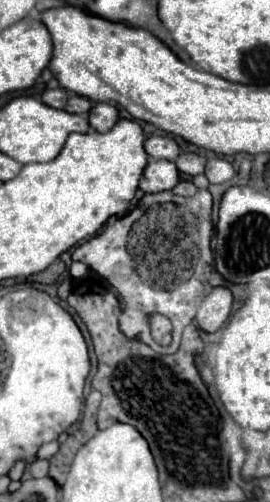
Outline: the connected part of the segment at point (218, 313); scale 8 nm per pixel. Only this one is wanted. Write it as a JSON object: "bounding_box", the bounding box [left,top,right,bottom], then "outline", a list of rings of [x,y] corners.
{"bounding_box":[197,288,233,332],"outline":[[[215,288],[211,294],[203,300],[199,312],[197,312],[197,326],[203,332],[217,332],[229,318],[233,306],[231,292],[227,288]]]}

